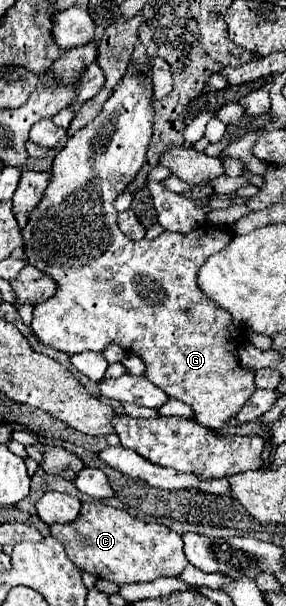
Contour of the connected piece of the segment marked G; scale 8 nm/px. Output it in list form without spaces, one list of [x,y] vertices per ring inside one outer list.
[[[132,63],[116,85],[114,93],[104,103],[102,113],[78,129],[66,147],[54,157],[50,185],[40,201],[40,207],[28,215],[28,225],[22,231],[26,259],[48,273],[56,283],[56,295],[34,307],[32,331],[46,347],[68,355],[80,351],[104,351],[108,343],[118,343],[128,353],[138,355],[146,363],[146,377],[170,397],[188,403],[194,409],[194,419],[210,429],[222,429],[254,395],[254,371],[244,369],[236,357],[240,341],[246,341],[246,331],[232,323],[232,315],[206,299],[198,285],[198,269],[204,261],[228,245],[234,233],[228,227],[206,223],[190,233],[164,231],[156,239],[130,241],[120,231],[114,209],[114,199],[126,189],[146,161],[148,143],[154,127],[152,79],[138,71]]]

